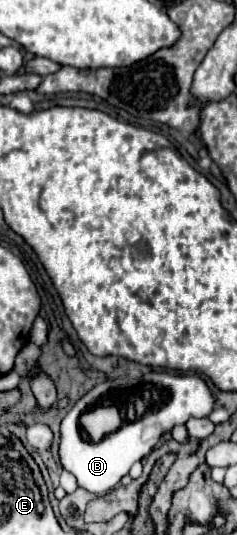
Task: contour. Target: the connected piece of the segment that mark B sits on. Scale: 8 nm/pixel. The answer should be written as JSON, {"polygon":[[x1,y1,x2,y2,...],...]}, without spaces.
{"polygon":[[176,374,176,376,168,376,162,382,162,388,166,388,168,400,164,402,164,406,154,406,150,412,146,412,142,418,138,418,136,422,126,422,122,424,120,430,104,436,104,440,100,440,100,444,92,444,88,440,84,440,82,436,82,428,78,424,78,418,84,410,88,410,88,406,92,406,92,396,90,392,84,394,72,408,70,412,64,416,62,424,60,424,60,448,58,448,58,456,60,456,60,464,64,470,68,470,80,488,92,492,92,494,108,494,110,490,116,488,116,484,120,482,120,478,124,474,128,474,130,466,138,460,142,460,144,456,148,456,156,444,160,442,160,438,170,432,176,424,186,424,190,418,204,418,210,416,212,410,218,406,214,392,210,390,210,386,206,384,206,380,198,374]]}

